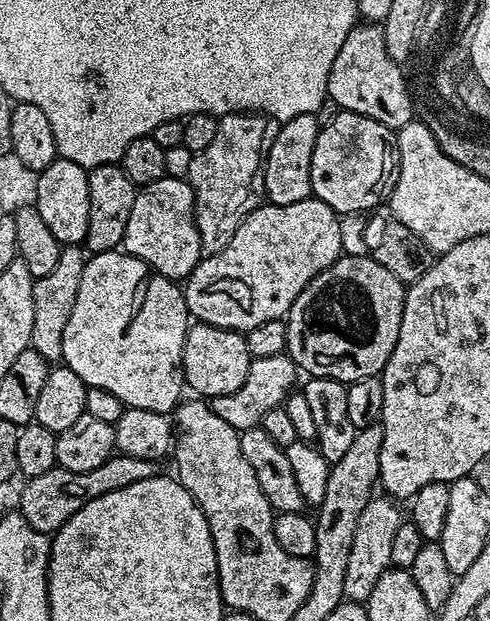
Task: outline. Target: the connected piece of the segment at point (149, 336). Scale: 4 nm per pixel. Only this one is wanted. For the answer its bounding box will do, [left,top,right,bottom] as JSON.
[63,251,190,415]

